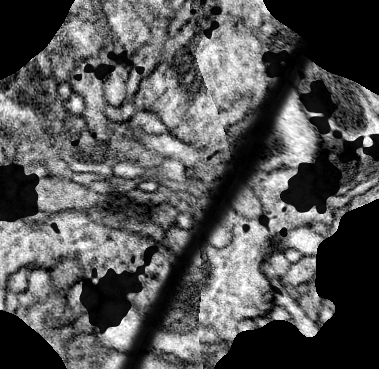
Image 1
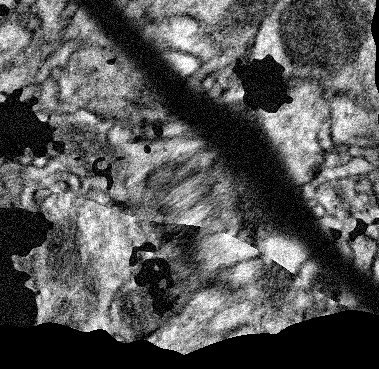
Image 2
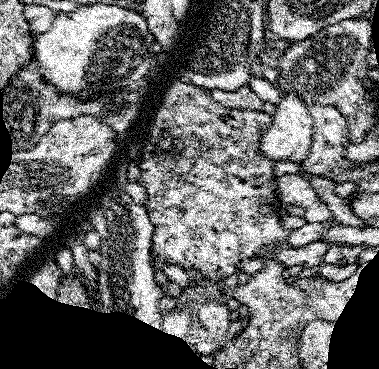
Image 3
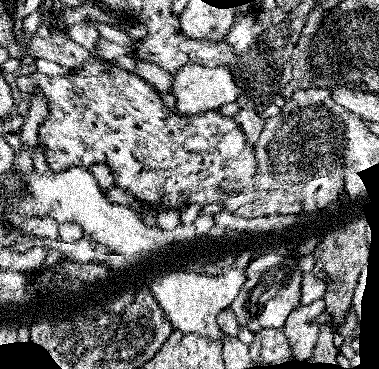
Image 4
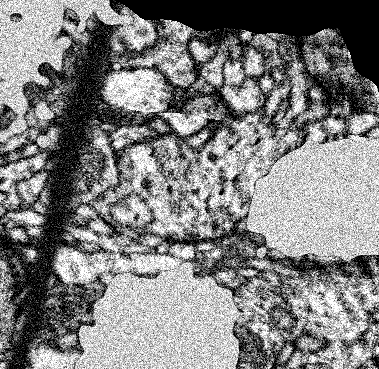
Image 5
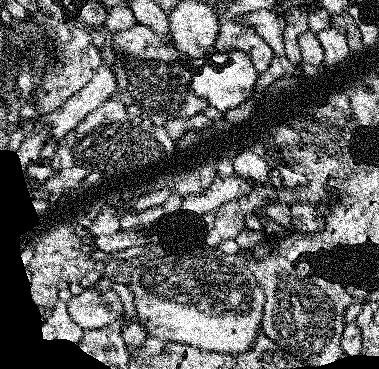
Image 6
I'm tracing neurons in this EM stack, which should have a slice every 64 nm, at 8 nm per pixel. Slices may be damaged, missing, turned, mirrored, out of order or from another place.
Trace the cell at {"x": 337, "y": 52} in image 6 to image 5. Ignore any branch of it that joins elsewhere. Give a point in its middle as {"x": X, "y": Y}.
{"x": 253, "y": 64}

